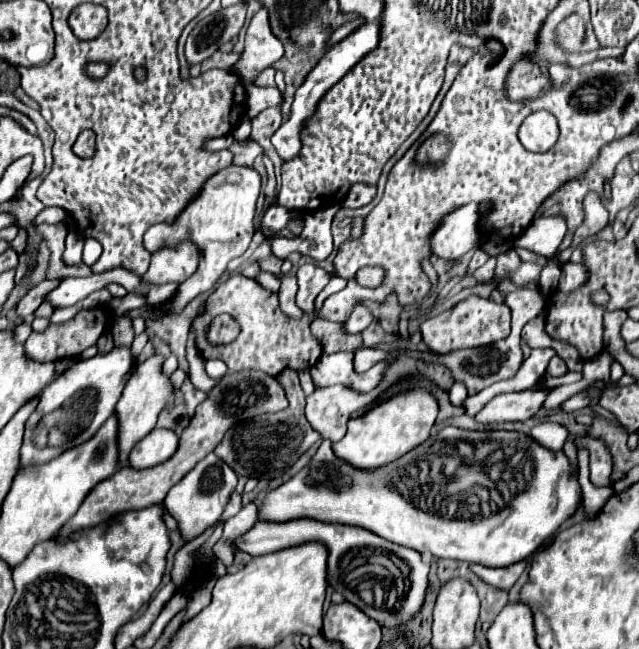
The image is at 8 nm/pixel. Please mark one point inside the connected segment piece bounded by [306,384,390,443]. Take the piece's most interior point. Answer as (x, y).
(328, 410)

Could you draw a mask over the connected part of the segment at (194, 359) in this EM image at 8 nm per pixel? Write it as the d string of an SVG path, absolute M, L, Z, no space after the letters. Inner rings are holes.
M190 331L190 339L188 339L188 363L190 363L190 381L196 389L208 393L212 387L216 387L218 381L210 379L204 371L204 359L198 355L196 347L194 347L194 333Z

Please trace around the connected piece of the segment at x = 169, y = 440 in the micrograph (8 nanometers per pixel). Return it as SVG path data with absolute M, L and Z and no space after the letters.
M154 429L130 451L130 467L146 469L164 463L178 449L178 435L172 429Z

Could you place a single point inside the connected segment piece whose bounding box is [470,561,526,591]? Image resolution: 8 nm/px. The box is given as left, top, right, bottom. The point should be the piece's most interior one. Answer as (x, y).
(504, 578)

